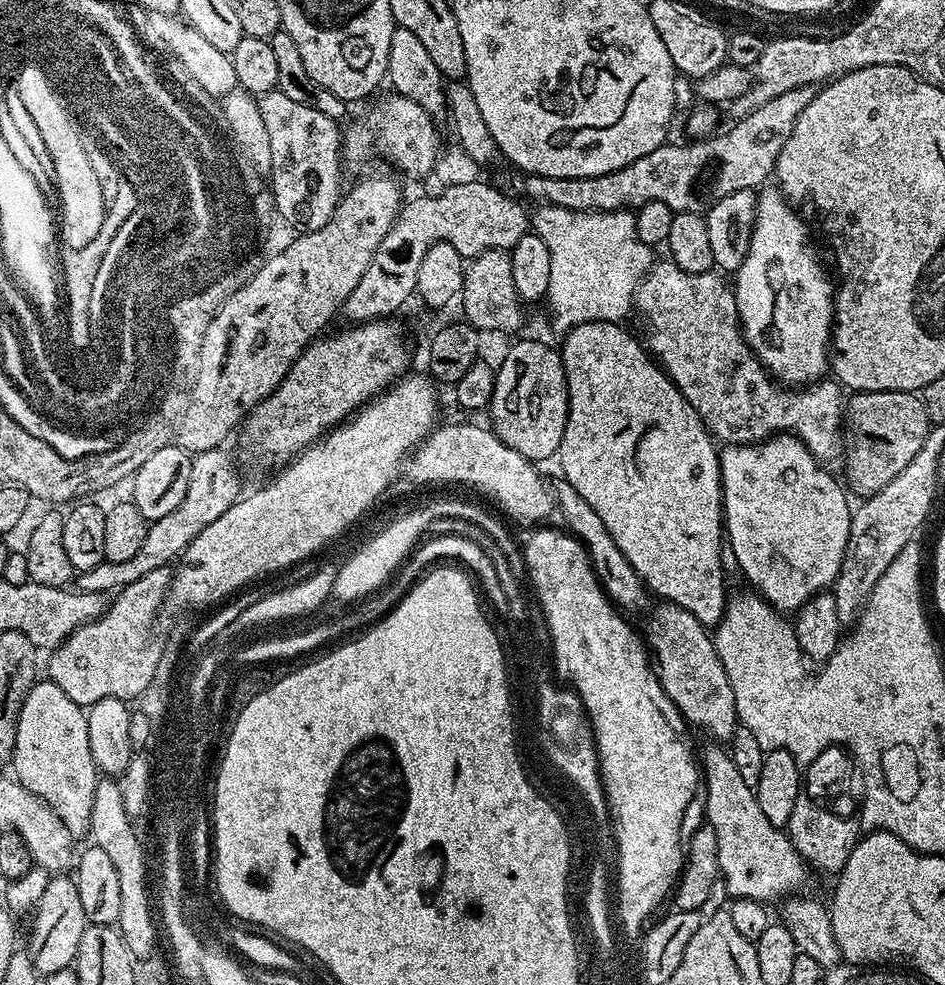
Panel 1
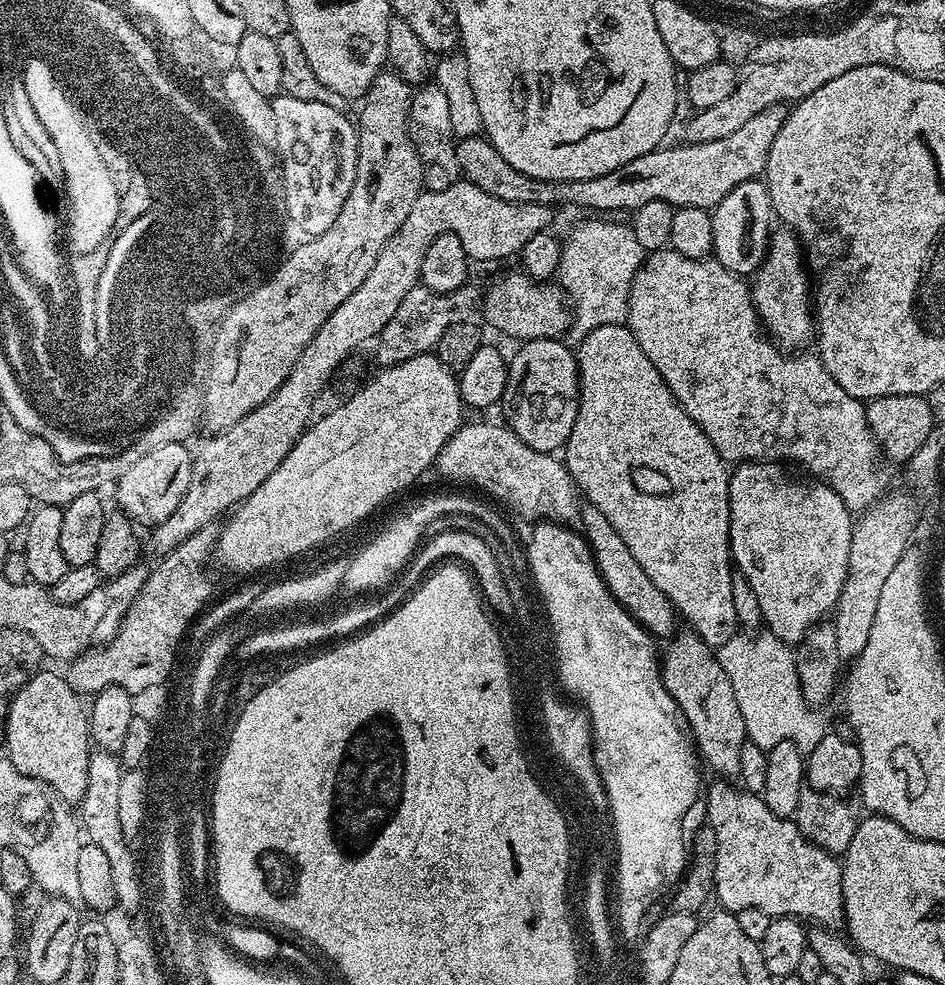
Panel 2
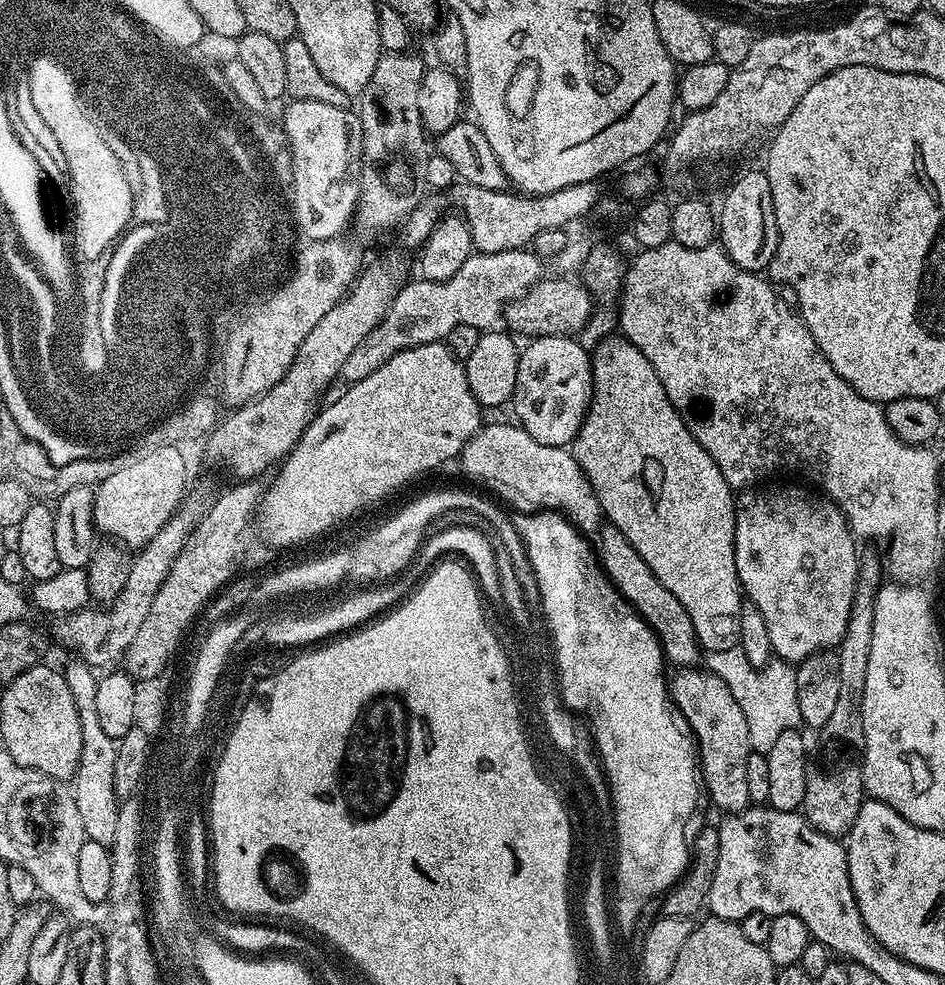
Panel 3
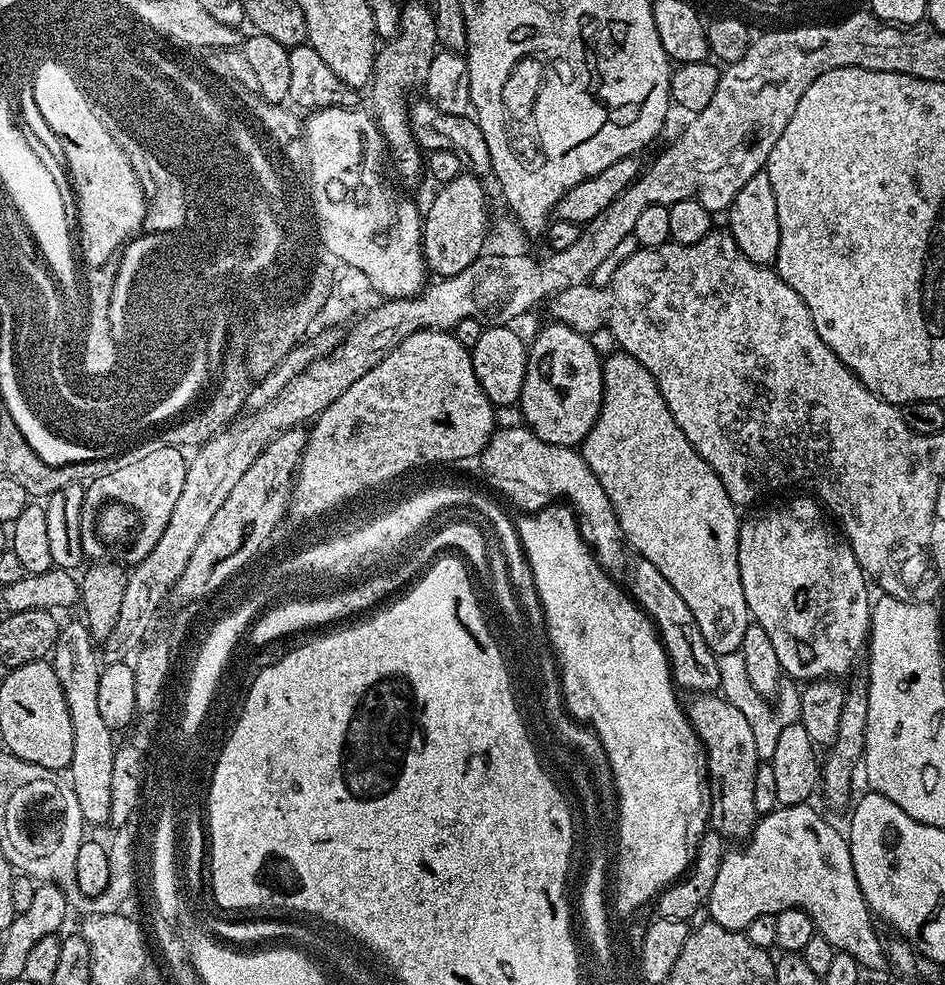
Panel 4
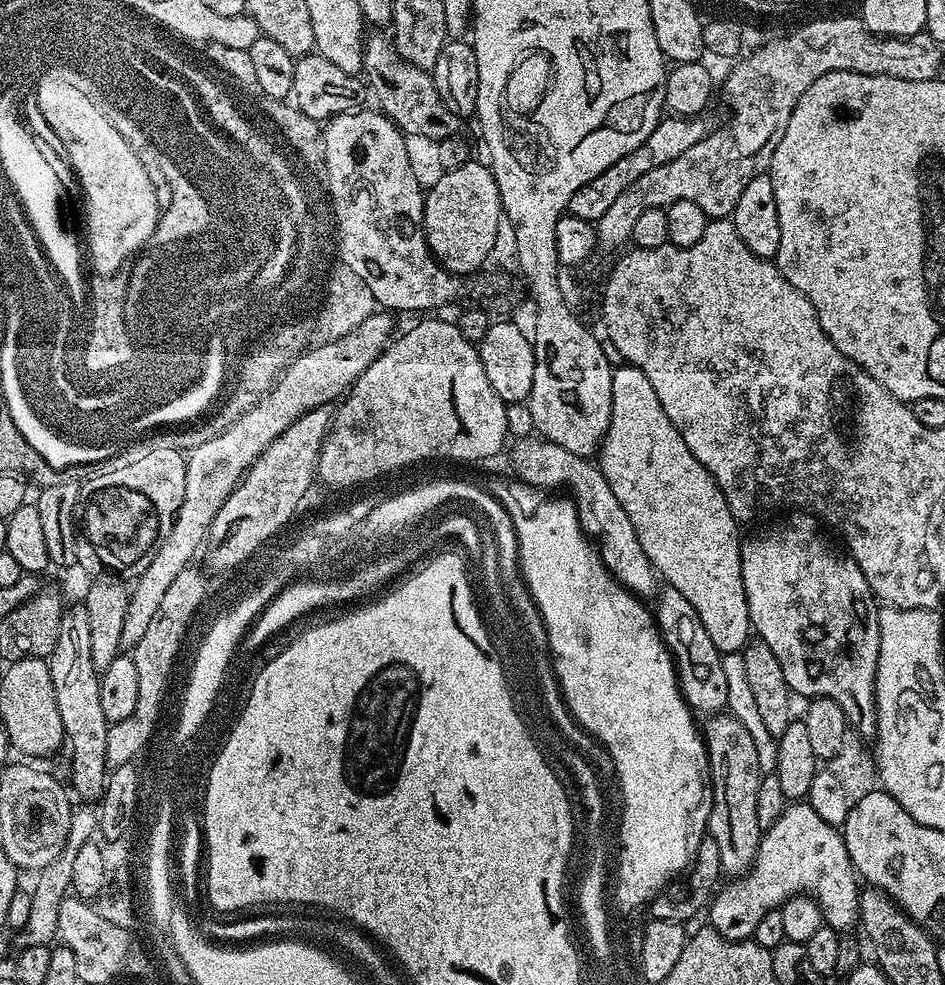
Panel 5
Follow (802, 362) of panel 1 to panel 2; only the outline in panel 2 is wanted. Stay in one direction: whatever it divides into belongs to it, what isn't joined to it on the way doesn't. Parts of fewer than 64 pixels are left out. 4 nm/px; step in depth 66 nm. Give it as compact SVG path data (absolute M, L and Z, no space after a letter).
M791 230L779 231L771 233L764 259L754 273L750 284L752 301L765 333L770 334L781 349L800 350L814 336L814 296L810 291L810 276L796 233Z

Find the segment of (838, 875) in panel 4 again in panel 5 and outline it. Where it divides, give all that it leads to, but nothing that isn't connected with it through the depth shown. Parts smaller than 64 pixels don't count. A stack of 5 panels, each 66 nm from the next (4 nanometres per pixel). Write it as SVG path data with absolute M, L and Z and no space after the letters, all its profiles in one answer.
M808 802L789 803L781 816L769 828L763 829L758 854L754 858L752 867L743 876L729 879L727 882L729 884L725 883L713 895L706 908L707 923L727 940L752 939L754 929L757 928L758 922L762 922L765 914L770 914L770 910L779 908L791 896L801 894L807 894L816 901L824 915L824 924L833 928L835 932L848 934L853 931L852 927L856 928L860 924L859 902L862 888L858 883L856 867L852 865L852 859L846 850L841 829L827 824Z

